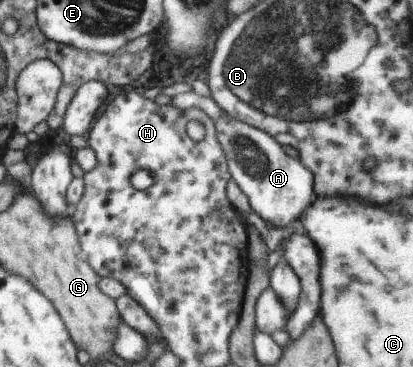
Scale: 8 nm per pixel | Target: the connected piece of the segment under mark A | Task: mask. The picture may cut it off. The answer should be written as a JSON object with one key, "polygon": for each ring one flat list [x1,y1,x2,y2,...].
{"polygon":[[223,112,214,124,217,138,229,158,230,172,240,190,246,194,252,210,266,222,267,227,282,228,297,224,316,197,313,172,300,159,288,156,282,144,262,129,232,120]]}

